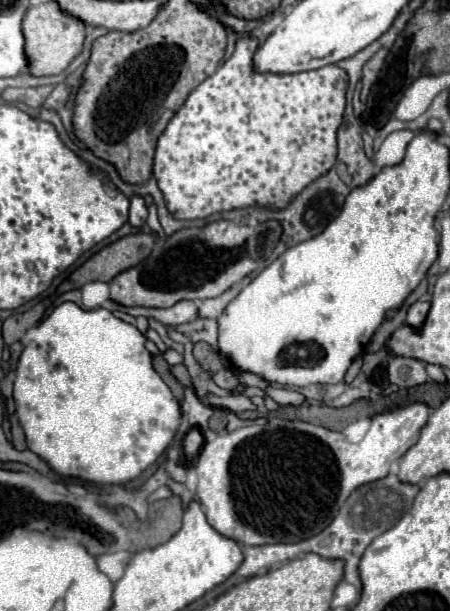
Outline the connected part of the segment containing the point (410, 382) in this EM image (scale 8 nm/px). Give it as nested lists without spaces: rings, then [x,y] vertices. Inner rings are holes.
[[[391,358],[387,372],[389,372],[389,380],[399,388],[413,388],[429,380],[425,372],[425,364],[413,358]]]

